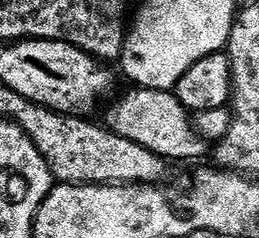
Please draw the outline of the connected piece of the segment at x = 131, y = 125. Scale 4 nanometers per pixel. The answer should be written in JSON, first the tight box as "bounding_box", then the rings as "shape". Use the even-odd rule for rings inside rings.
{"bounding_box":[106,88,205,162],"shape":[[[153,88],[131,89],[121,100],[116,100],[108,108],[106,127],[109,132],[122,138],[130,138],[130,142],[138,142],[138,146],[146,146],[154,155],[169,162],[175,160],[200,160],[204,156],[205,141],[190,123],[190,113],[178,102],[175,91],[154,90]]]}

